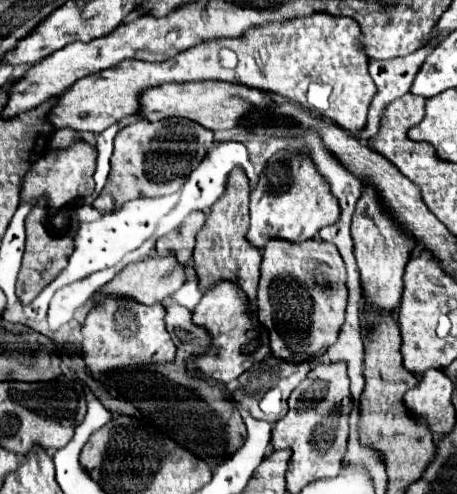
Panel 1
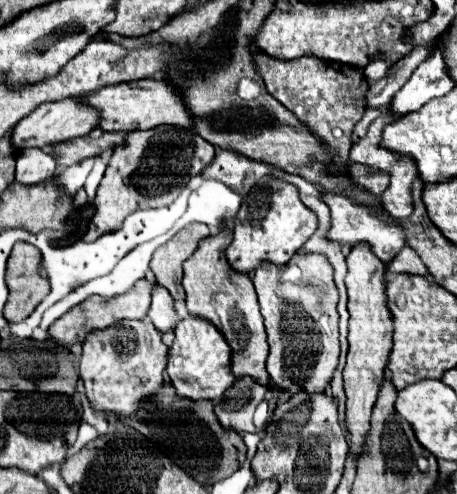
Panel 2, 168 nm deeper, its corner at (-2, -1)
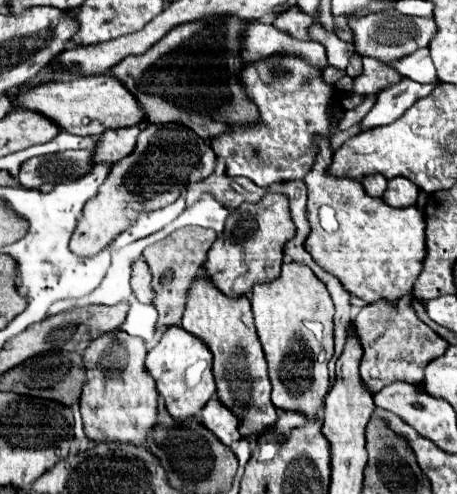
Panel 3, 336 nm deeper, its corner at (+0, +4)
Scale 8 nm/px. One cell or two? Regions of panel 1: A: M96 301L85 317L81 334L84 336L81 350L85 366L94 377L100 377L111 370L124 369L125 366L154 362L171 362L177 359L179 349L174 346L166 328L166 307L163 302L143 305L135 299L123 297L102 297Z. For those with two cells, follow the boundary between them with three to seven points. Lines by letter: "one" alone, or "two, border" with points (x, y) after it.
A: one

